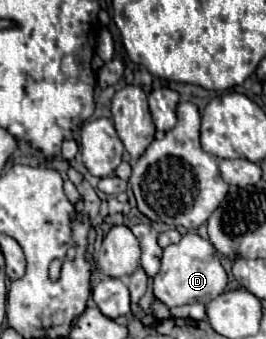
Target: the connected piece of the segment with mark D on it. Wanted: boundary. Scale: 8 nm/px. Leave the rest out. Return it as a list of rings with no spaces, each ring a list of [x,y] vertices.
[[[185,233],[179,243],[163,249],[161,269],[153,279],[153,295],[167,307],[177,307],[185,303],[203,303],[207,305],[211,299],[223,293],[227,285],[227,273],[219,261],[219,253],[215,247],[201,239],[197,233]]]

